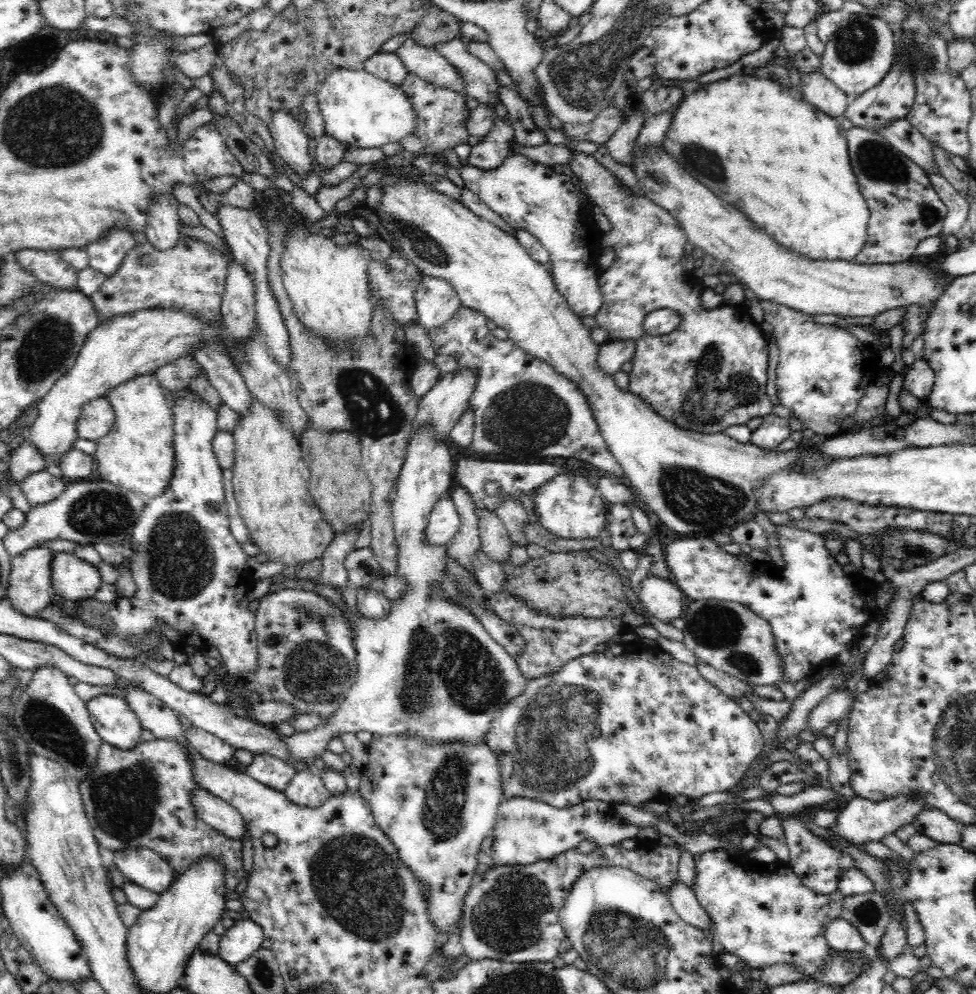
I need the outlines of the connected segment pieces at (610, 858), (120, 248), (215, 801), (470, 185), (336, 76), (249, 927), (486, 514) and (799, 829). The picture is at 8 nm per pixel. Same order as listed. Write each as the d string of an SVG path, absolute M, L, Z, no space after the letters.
M659 842L648 844L648 848L639 846L635 851L626 850L616 846L596 847L587 854L580 853L577 849L567 850L558 856L548 860L541 860L534 864L502 866L495 865L482 874L474 874L472 882L468 886L468 891L463 905L462 928L460 942L463 950L471 960L480 958L499 958L506 962L550 962L558 957L558 948L562 940L566 938L564 931L558 921L560 910L563 910L563 902L572 888L572 884L580 874L586 870L598 866L617 866L630 869L640 876L654 881L665 892L674 880L678 879L678 861L680 851L678 846L662 846Z
M110 228L106 230L106 234L100 236L100 240L94 240L85 246L88 264L108 277L120 268L126 252L134 248L136 244L130 230Z
M198 786L191 795L191 804L200 820L228 839L241 842L246 836L246 830L243 830L242 815L222 798Z
M508 156L507 160L494 170L482 170L462 163L459 167L459 174L464 182L464 188L474 192L512 228L526 230L542 243L542 246L549 252L549 260L552 262L550 275L552 275L556 291L567 302L572 313L580 318L594 317L602 305L598 276L601 272L598 254L602 249L602 234L593 224L589 211L580 203L580 198L576 195L576 184L580 184L579 180L576 177L573 180L572 176L566 176L563 172L558 174L553 167L536 164L522 156Z
M364 68L332 71L319 86L317 98L324 117L325 134L347 146L381 148L388 143L400 142L415 131L416 113L401 86L377 78Z
M237 918L233 926L220 937L219 956L231 965L246 960L253 952L262 948L263 928L252 919Z
M474 504L478 519L481 549L496 563L504 563L510 557L511 538L506 525L494 510L486 510Z
M788 815L780 820L780 826L784 831L786 837L786 844L788 845L789 858L787 864L789 869L796 874L804 887L812 890L814 894L822 894L823 896L832 895L837 892L838 886L838 872L842 868L854 867L852 857L842 851L832 849L827 842L823 842L821 838L817 838L807 829L805 824L800 819L799 815Z

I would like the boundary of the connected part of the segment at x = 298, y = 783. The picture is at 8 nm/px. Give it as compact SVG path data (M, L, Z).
M306 768L288 781L285 796L294 804L317 808L331 796L315 768Z

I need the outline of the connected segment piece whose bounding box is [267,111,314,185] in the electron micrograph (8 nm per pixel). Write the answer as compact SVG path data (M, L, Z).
M288 111L275 112L267 124L275 150L283 161L294 170L303 184L314 172L312 159L308 155L308 137L302 131L301 123L296 123Z

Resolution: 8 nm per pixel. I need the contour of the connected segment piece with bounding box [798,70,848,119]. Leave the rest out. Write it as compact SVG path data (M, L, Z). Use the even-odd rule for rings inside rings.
M821 70L808 74L800 72L798 75L804 100L828 116L841 119L848 103L846 93L840 91L834 82L828 81Z

